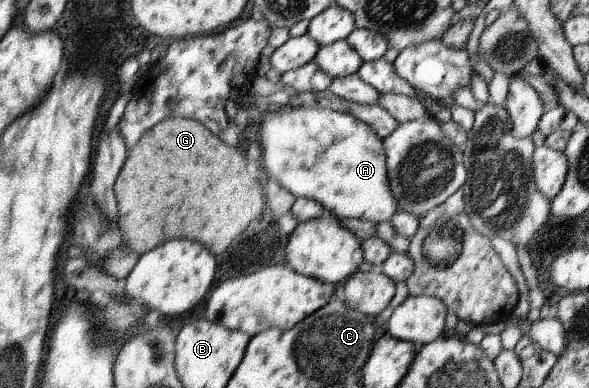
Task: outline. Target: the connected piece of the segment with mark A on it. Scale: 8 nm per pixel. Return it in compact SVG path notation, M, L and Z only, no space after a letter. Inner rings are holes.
M286 106L259 118L261 167L266 178L278 181L294 197L317 201L327 213L340 219L391 222L398 213L392 195L383 139L372 126L347 112ZM332 201L332 207L326 203Z

